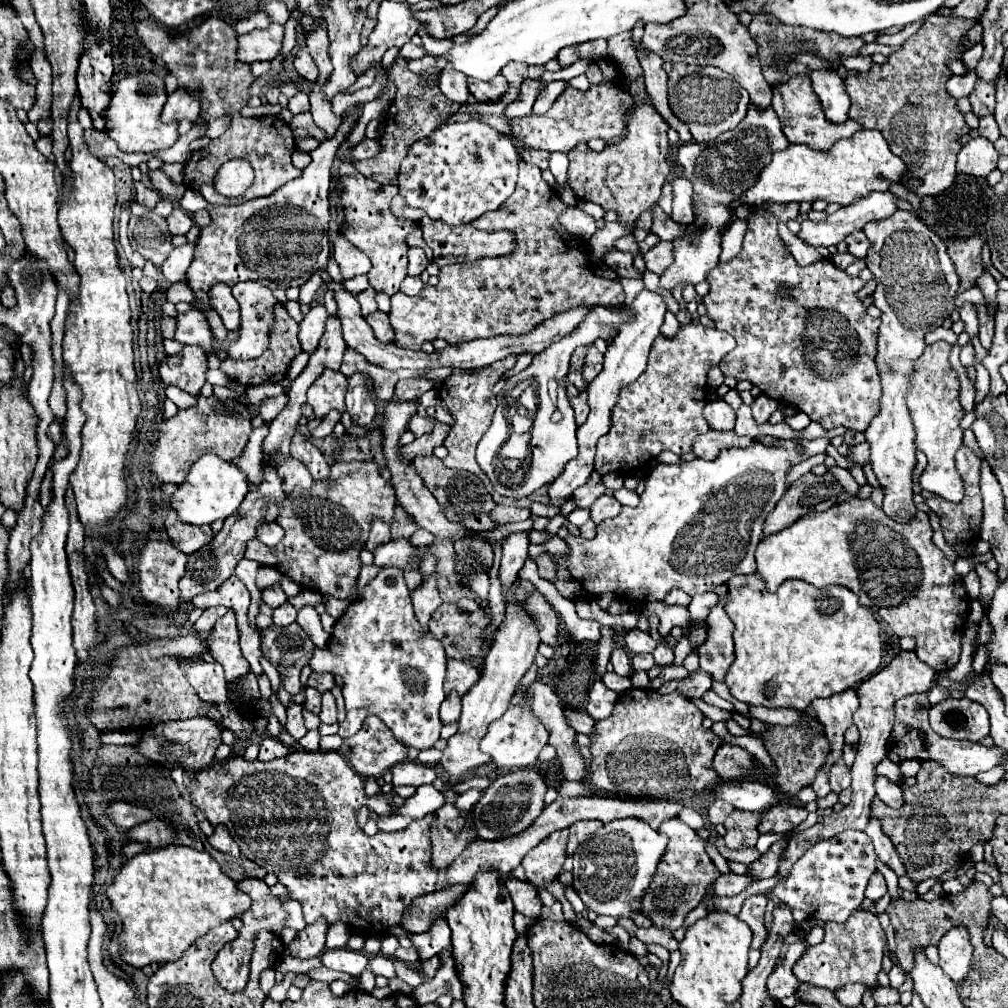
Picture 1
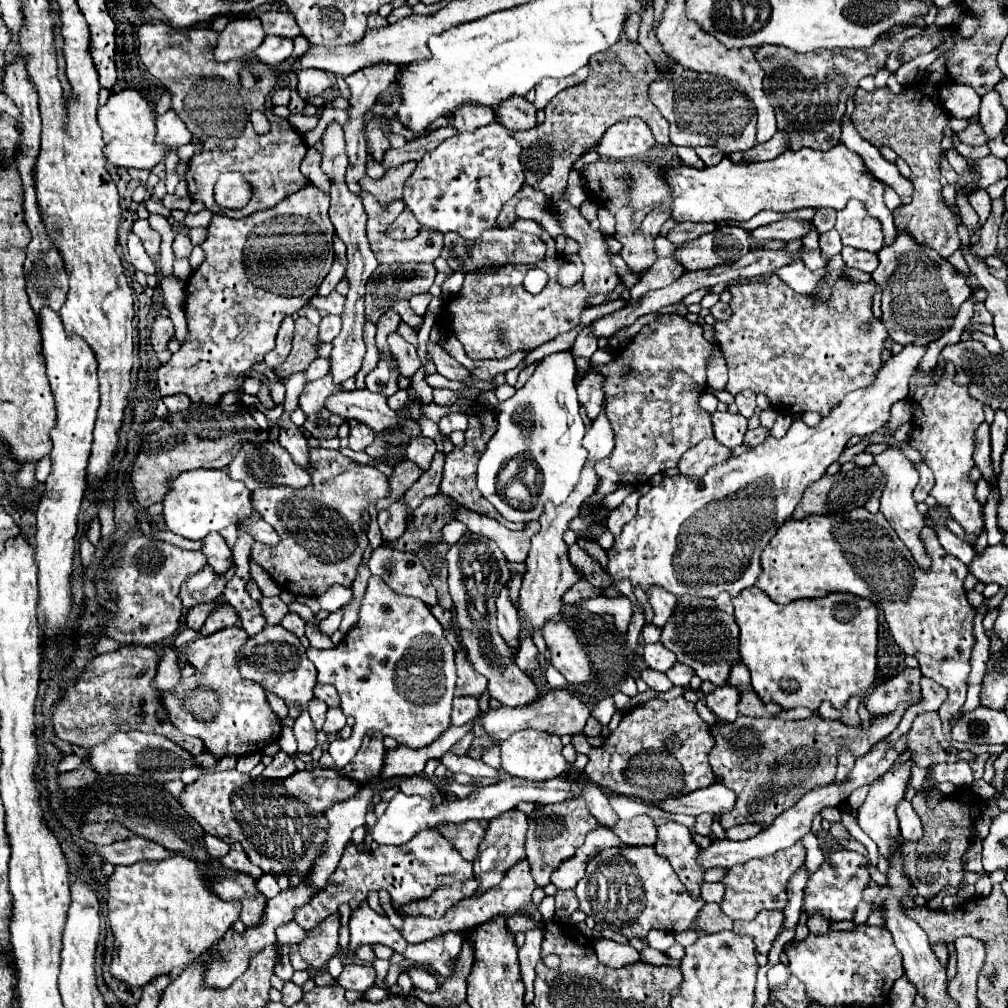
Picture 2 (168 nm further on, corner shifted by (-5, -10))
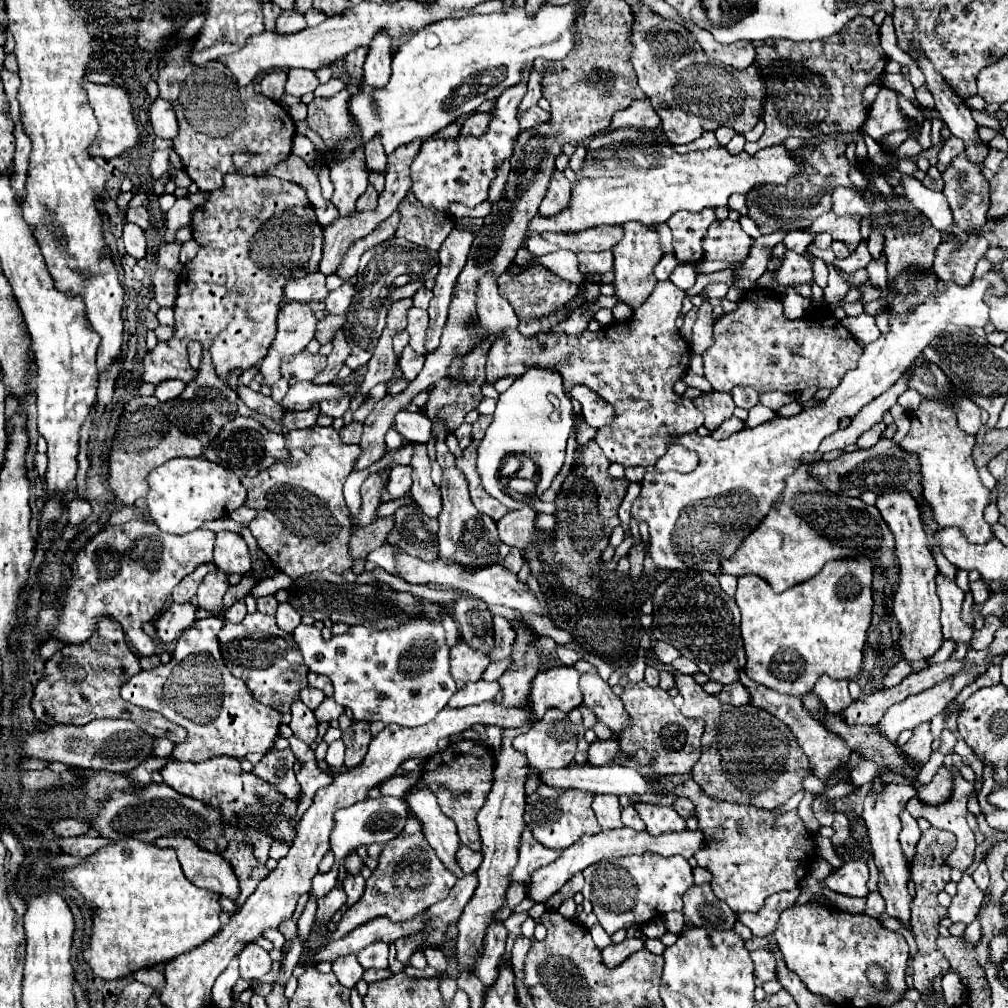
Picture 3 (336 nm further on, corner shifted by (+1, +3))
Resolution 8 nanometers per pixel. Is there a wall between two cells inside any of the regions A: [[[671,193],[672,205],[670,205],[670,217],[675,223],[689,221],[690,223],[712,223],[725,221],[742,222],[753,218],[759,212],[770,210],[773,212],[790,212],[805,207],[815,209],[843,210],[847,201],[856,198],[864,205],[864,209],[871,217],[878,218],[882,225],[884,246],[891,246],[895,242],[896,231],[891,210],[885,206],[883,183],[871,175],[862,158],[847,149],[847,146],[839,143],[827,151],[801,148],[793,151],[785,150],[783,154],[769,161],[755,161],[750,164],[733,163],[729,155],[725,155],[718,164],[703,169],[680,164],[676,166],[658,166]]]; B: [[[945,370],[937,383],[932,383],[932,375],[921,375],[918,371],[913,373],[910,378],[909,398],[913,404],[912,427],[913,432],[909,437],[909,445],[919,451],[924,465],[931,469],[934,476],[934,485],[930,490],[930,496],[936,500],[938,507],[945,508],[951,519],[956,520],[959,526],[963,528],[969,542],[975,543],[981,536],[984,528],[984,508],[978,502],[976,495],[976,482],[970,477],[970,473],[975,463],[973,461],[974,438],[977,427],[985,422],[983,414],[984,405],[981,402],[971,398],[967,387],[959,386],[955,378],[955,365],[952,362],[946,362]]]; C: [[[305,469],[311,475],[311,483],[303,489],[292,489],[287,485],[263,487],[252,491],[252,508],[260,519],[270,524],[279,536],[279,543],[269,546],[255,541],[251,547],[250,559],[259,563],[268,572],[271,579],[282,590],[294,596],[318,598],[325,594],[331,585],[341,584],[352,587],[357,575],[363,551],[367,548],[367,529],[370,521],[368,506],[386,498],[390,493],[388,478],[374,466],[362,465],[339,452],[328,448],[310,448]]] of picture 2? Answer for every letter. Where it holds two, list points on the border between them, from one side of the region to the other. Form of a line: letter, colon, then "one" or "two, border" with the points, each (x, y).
A: one
B: one
C: one

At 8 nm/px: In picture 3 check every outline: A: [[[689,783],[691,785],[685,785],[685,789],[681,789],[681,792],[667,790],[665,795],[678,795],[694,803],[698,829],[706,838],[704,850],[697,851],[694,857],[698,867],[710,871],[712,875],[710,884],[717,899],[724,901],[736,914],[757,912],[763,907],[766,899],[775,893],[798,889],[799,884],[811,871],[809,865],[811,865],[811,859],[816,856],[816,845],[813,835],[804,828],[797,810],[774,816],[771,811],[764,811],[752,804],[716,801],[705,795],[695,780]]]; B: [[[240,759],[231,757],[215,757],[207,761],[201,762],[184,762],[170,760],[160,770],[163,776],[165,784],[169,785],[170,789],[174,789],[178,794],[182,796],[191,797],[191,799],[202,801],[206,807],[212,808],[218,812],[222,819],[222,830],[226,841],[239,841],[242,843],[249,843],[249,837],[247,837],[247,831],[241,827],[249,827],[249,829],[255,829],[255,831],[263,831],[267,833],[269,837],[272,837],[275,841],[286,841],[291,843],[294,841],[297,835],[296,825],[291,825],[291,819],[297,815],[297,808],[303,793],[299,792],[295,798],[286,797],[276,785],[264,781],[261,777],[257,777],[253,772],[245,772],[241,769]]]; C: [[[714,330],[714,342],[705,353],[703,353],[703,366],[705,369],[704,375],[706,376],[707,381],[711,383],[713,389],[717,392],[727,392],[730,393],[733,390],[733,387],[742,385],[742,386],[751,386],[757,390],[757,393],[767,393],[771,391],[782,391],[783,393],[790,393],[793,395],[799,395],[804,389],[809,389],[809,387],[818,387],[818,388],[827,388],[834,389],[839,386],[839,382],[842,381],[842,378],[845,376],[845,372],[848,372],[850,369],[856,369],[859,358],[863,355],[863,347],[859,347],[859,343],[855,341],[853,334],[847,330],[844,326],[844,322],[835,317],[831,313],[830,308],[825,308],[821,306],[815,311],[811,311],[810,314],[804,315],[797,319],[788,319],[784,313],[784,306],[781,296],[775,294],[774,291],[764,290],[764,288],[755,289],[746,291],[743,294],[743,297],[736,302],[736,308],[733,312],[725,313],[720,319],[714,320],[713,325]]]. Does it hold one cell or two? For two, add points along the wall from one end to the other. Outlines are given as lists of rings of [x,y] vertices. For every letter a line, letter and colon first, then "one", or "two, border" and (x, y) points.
A: one
B: one
C: one

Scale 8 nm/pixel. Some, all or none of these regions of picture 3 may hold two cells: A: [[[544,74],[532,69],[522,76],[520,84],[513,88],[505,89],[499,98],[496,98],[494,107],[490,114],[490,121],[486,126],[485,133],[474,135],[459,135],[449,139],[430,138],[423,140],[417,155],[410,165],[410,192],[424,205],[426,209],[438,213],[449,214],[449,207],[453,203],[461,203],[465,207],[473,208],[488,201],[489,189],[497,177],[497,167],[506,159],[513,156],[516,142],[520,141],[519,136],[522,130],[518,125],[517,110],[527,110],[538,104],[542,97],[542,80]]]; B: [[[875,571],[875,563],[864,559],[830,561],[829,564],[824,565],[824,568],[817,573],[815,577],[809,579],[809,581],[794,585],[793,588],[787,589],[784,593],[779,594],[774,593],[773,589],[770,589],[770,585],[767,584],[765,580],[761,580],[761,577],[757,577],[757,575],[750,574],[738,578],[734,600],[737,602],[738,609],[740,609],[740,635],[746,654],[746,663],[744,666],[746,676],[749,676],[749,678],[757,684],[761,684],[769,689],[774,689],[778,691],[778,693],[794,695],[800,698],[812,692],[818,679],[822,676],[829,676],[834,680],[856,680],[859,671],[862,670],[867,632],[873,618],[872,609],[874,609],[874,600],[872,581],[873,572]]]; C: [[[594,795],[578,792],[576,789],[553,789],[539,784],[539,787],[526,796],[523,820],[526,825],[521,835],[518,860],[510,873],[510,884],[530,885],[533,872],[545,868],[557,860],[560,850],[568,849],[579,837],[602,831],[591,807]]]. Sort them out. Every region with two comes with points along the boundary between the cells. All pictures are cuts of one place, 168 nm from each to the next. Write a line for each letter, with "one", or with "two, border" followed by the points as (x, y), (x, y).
A: two, border (530, 72), (525, 91), (518, 109)
B: one
C: two, border (526, 828), (542, 845), (559, 851)

